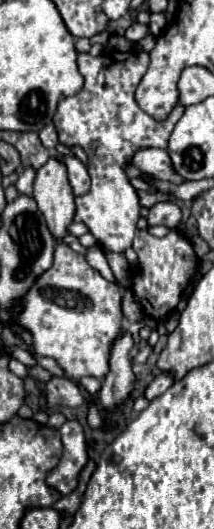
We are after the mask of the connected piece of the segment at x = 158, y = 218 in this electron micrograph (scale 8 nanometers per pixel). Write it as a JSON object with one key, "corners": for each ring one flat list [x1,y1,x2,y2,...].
{"corners":[[160,202,150,208,148,212,148,226,158,226,164,224,168,228,176,228,182,220,180,208,174,202]]}

